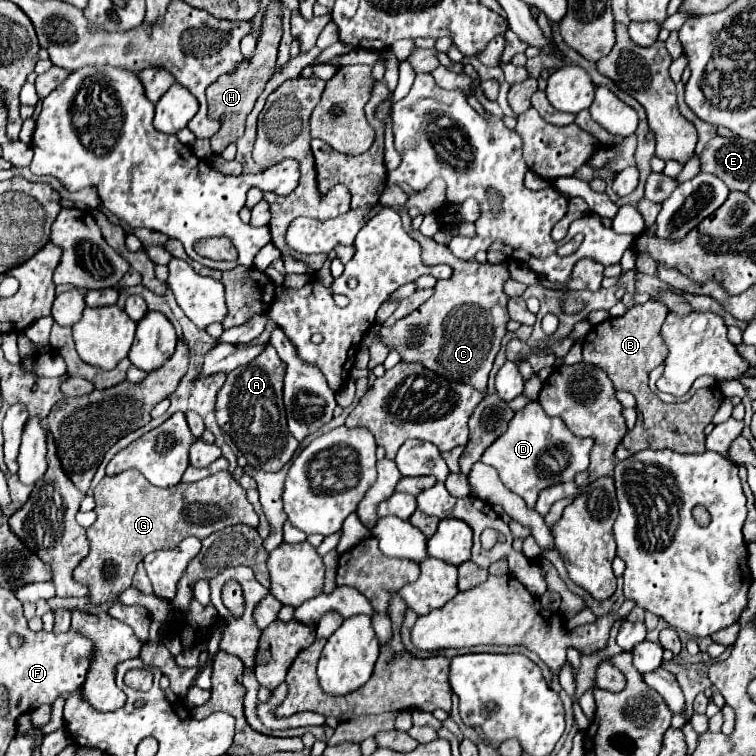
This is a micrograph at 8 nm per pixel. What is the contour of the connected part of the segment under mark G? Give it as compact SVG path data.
M127 469L117 475L105 475L101 483L95 487L95 513L97 521L87 529L87 537L91 541L91 551L89 555L79 563L79 567L73 571L73 577L89 585L91 595L89 599L93 603L103 603L103 601L113 601L117 599L125 589L129 589L133 573L137 569L137 563L143 561L143 557L153 551L153 549L169 549L183 541L185 537L207 537L219 529L225 529L227 525L249 525L249 527L259 527L259 515L253 511L253 505L247 501L247 491L227 473L221 471L217 475L211 475L207 479L201 479L197 483L177 483L173 487L155 487L151 485L141 471L137 469Z

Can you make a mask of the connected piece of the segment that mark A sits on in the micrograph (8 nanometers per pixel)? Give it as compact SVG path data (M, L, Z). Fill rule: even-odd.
M267 345L257 359L245 367L231 371L221 393L217 395L215 415L219 427L231 435L233 443L245 455L247 463L261 471L281 469L299 447L297 439L287 429L283 407L283 375L285 367L281 365L277 351L273 345Z

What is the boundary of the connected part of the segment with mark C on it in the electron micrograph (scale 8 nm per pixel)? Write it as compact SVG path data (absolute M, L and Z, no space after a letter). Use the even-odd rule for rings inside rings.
M393 206L393 209L400 214L405 229L421 241L423 259L447 263L453 269L453 275L445 281L437 281L435 293L407 317L395 321L393 325L373 325L365 333L363 345L371 347L377 335L389 349L401 355L401 361L419 361L443 377L453 377L455 381L465 381L475 389L485 391L501 339L507 333L505 325L509 315L505 305L509 297L503 293L503 283L509 279L507 265L477 263L475 259L463 261L455 257L447 245L439 245L433 239L423 237L419 231L409 229L411 217L400 206Z

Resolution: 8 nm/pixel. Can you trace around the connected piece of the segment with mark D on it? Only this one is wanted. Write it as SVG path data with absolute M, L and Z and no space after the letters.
M537 401L523 407L523 411L515 413L507 431L483 453L481 461L497 469L503 485L519 495L527 507L535 507L539 493L555 483L571 481L575 473L585 471L589 465L593 441L575 437L561 417L547 417Z

